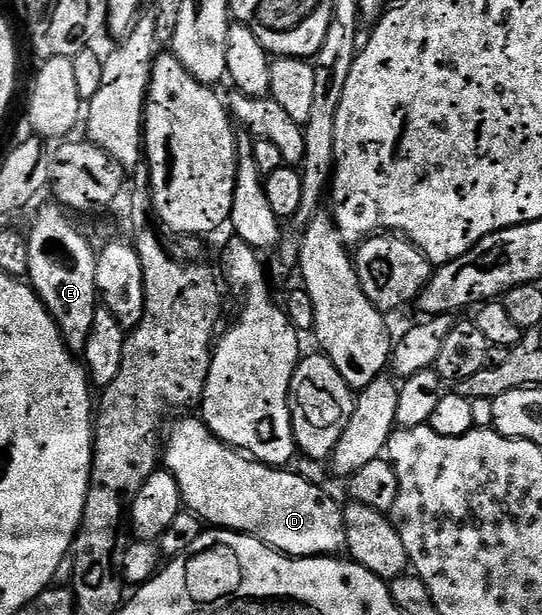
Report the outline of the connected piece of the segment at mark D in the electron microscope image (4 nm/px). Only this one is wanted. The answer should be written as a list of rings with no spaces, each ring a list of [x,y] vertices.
[[[193,414],[182,415],[182,416],[185,416],[182,418],[182,420],[177,420],[174,422],[173,425],[171,425],[172,423],[170,423],[168,425],[168,428],[170,427],[169,432],[168,432],[168,428],[167,428],[167,435],[164,437],[164,440],[163,440],[163,468],[164,468],[164,471],[172,474],[173,477],[175,478],[175,482],[177,482],[179,484],[179,494],[181,495],[182,505],[184,505],[184,507],[186,509],[188,509],[188,511],[193,512],[197,516],[198,520],[204,522],[206,525],[212,526],[214,529],[217,529],[217,530],[228,530],[231,532],[242,532],[242,534],[244,534],[245,536],[253,536],[254,538],[256,538],[256,540],[261,540],[263,543],[268,544],[270,548],[274,548],[275,551],[280,552],[286,556],[294,557],[294,558],[300,558],[303,556],[337,556],[338,554],[344,553],[346,551],[346,546],[345,546],[345,513],[344,513],[342,505],[340,503],[337,505],[336,502],[333,501],[332,498],[329,497],[328,494],[325,493],[324,490],[321,489],[319,485],[312,484],[311,481],[304,480],[303,477],[296,476],[296,474],[293,472],[285,472],[285,471],[289,471],[289,470],[282,470],[280,467],[277,467],[277,466],[270,466],[267,464],[261,464],[258,462],[258,460],[254,460],[254,459],[238,452],[237,449],[229,447],[228,444],[221,443],[221,441],[217,439],[217,436],[212,432],[212,430],[209,429],[207,425],[205,425],[204,420],[198,418],[196,415],[193,415],[194,417],[189,416],[189,415],[193,415]]]

